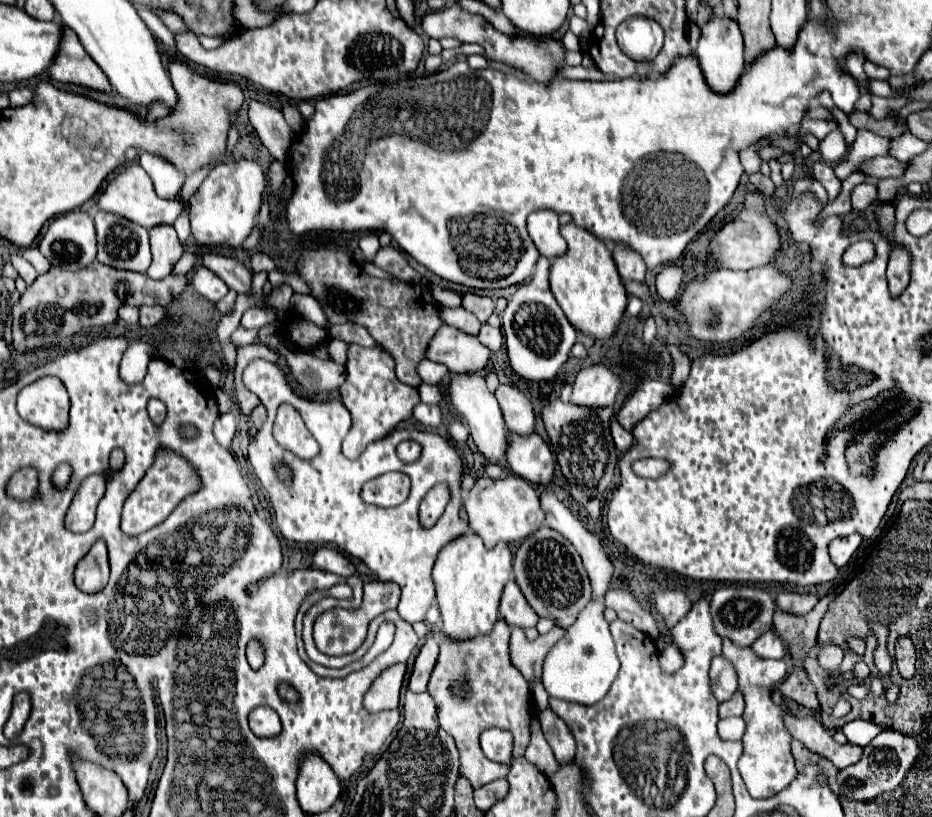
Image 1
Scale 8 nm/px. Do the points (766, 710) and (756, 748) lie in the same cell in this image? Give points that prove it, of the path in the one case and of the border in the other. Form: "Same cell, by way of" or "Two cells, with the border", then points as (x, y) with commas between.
Same cell, by way of (753, 728)

